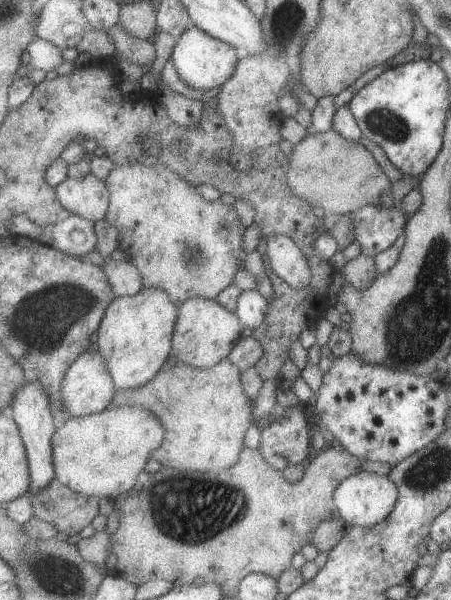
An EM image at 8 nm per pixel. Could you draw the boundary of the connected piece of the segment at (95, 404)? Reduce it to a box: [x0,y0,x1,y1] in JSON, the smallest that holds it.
[62,351,117,417]

